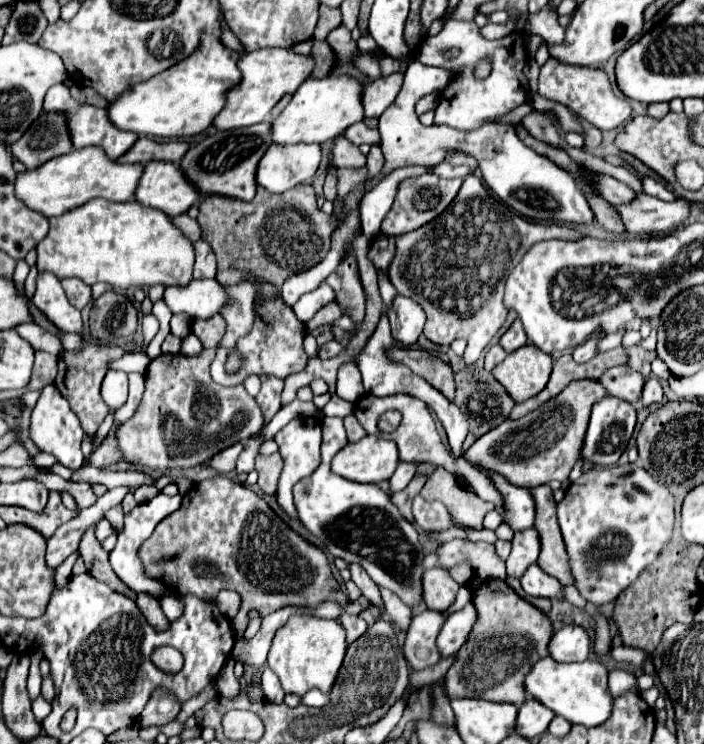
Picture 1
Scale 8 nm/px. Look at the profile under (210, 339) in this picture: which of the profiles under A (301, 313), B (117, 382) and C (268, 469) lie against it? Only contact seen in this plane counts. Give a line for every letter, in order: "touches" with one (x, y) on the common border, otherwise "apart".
A: apart
B: apart
C: apart

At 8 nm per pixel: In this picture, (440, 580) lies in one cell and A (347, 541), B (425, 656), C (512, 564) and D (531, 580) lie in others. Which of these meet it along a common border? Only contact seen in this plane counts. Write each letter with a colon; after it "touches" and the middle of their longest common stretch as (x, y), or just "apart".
A: touches (422, 584)
B: touches (435, 610)
C: apart
D: apart

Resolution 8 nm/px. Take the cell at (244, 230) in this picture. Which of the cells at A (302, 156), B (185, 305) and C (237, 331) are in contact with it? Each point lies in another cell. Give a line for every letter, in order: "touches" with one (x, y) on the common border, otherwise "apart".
A: touches (282, 192)
B: touches (219, 282)
C: touches (236, 283)

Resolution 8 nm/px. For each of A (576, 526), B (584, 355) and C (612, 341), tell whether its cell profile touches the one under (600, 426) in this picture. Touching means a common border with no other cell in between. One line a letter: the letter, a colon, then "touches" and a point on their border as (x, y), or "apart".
A: touches (605, 466)
B: apart
C: apart

